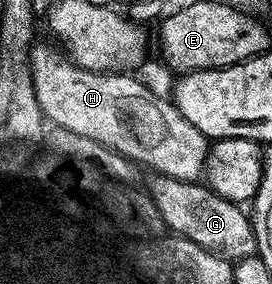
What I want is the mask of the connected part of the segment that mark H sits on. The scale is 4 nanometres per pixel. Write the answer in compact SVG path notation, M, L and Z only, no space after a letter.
M38 41L29 48L27 54L36 101L47 120L62 121L64 130L79 132L87 142L98 144L101 148L113 149L135 162L148 163L161 176L192 182L197 182L203 176L209 153L209 138L184 119L169 98L160 97L129 72L95 73L77 66L62 51L61 53Z

